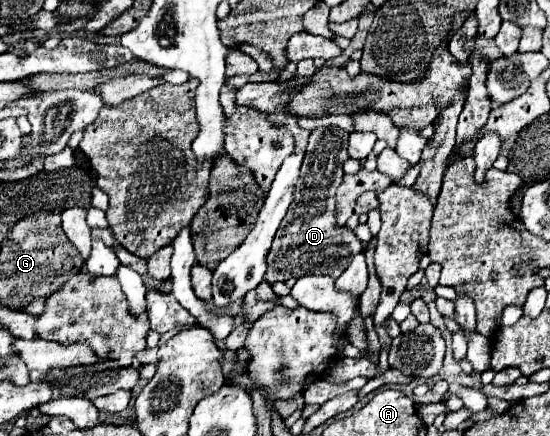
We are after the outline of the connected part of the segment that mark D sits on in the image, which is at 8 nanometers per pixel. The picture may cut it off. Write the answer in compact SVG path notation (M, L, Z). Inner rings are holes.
M337 126L317 128L311 132L305 162L301 164L301 174L293 192L293 202L281 220L273 246L267 254L269 268L265 272L265 280L269 284L305 274L329 274L331 278L337 278L349 266L351 258L363 250L363 242L349 228L337 226L335 194L343 182L343 162L349 158L345 146L347 136L349 134ZM309 204L315 204L315 208L309 210ZM309 266L313 266L313 270L309 270Z

